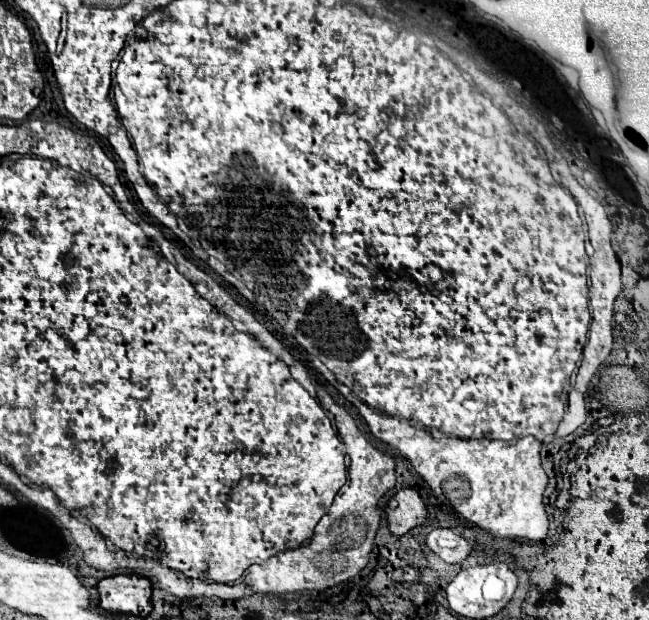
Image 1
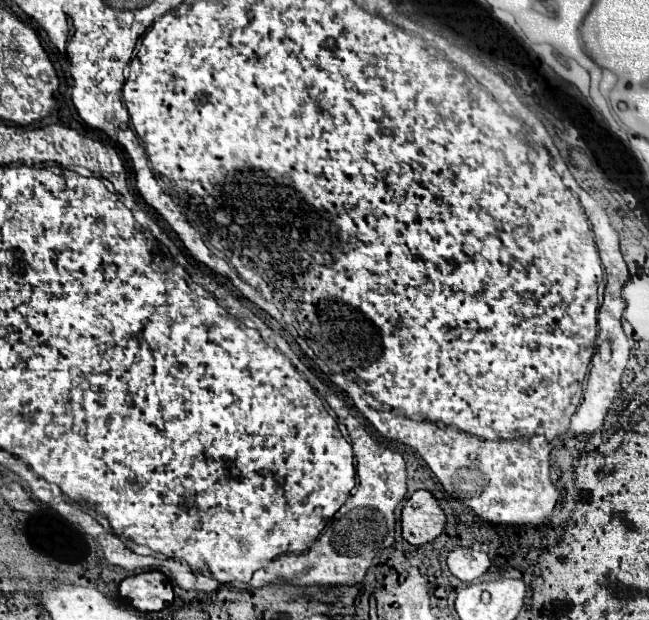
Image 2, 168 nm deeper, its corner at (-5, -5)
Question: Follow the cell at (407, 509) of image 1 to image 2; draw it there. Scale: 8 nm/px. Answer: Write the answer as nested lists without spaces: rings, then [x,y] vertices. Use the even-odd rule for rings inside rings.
[[[416,491],[402,509],[402,537],[412,545],[434,541],[446,527],[446,515],[428,491]]]

